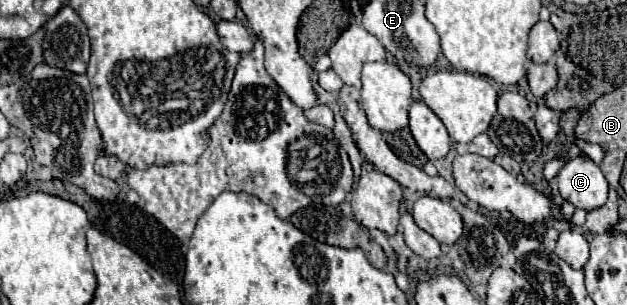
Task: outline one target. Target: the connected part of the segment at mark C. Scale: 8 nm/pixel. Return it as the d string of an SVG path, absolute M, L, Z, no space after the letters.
M572 157L558 173L560 195L578 209L592 211L606 203L608 181L600 167L586 157Z

